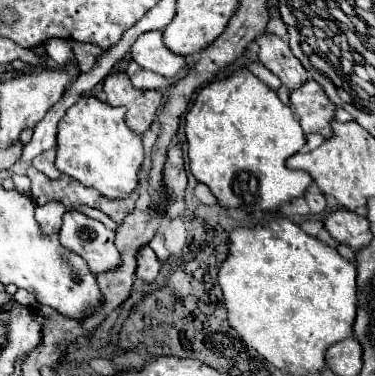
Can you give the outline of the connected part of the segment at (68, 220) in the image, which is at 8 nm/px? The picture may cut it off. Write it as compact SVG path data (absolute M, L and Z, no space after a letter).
M64 213L60 243L82 255L94 275L112 271L120 265L120 253L114 245L114 231L80 213Z

